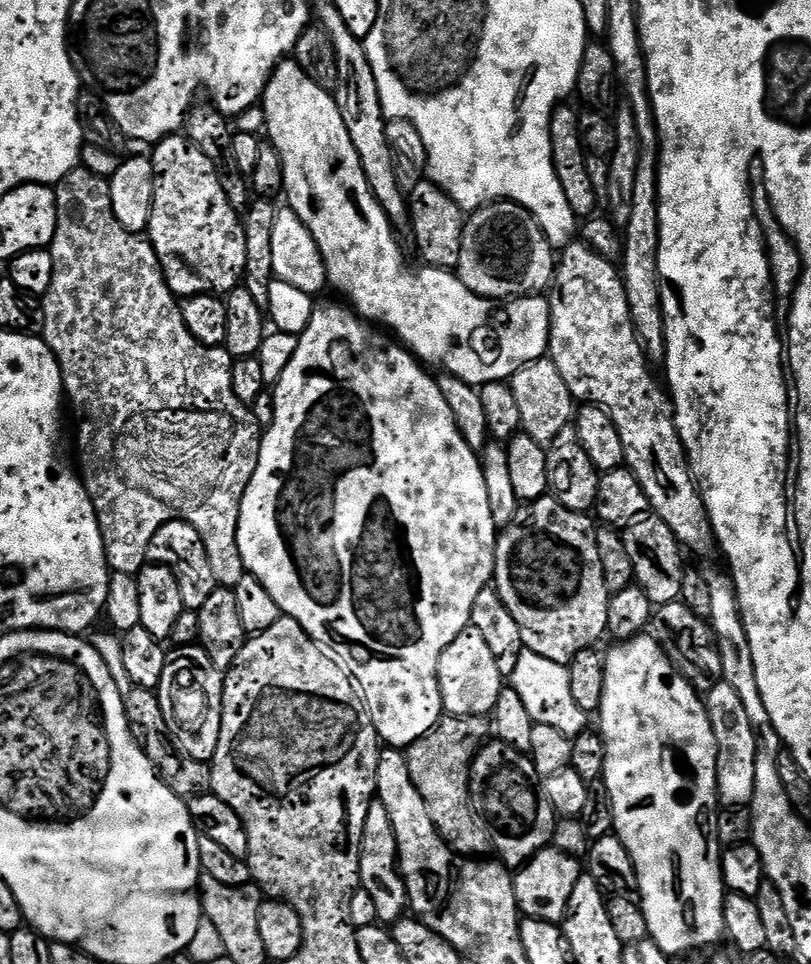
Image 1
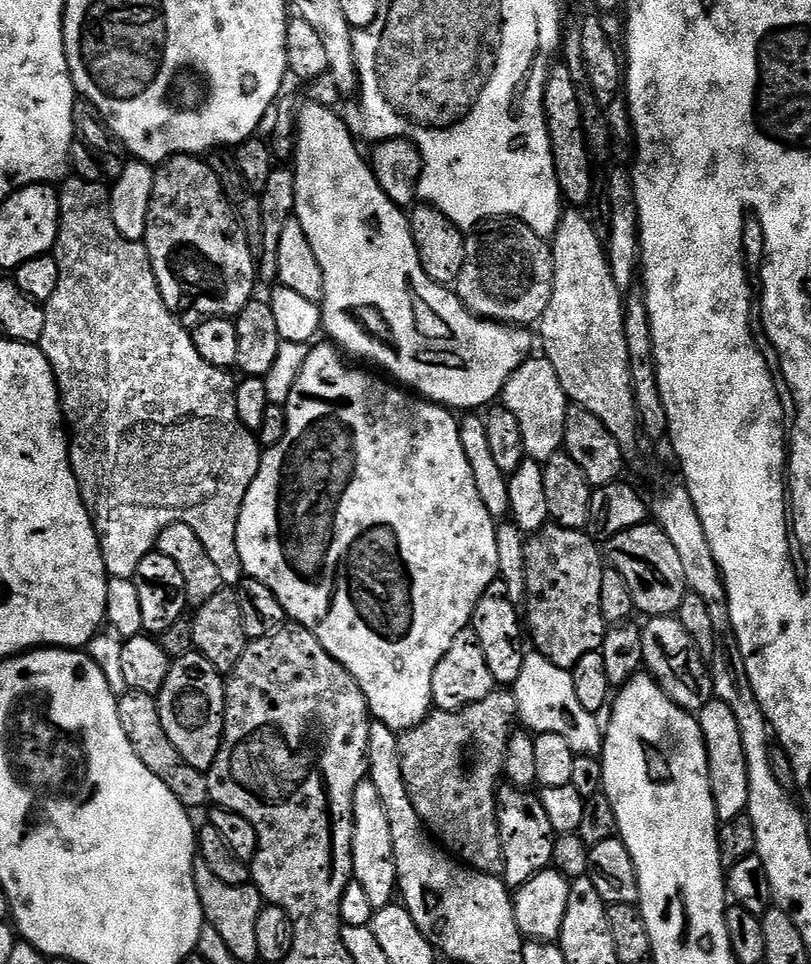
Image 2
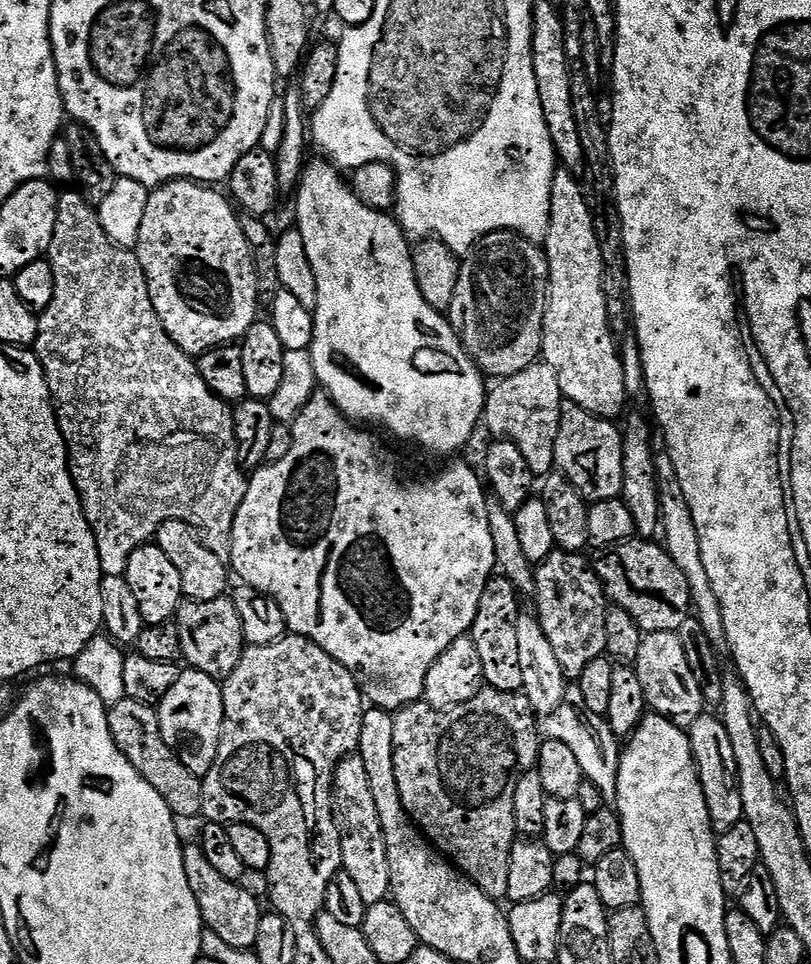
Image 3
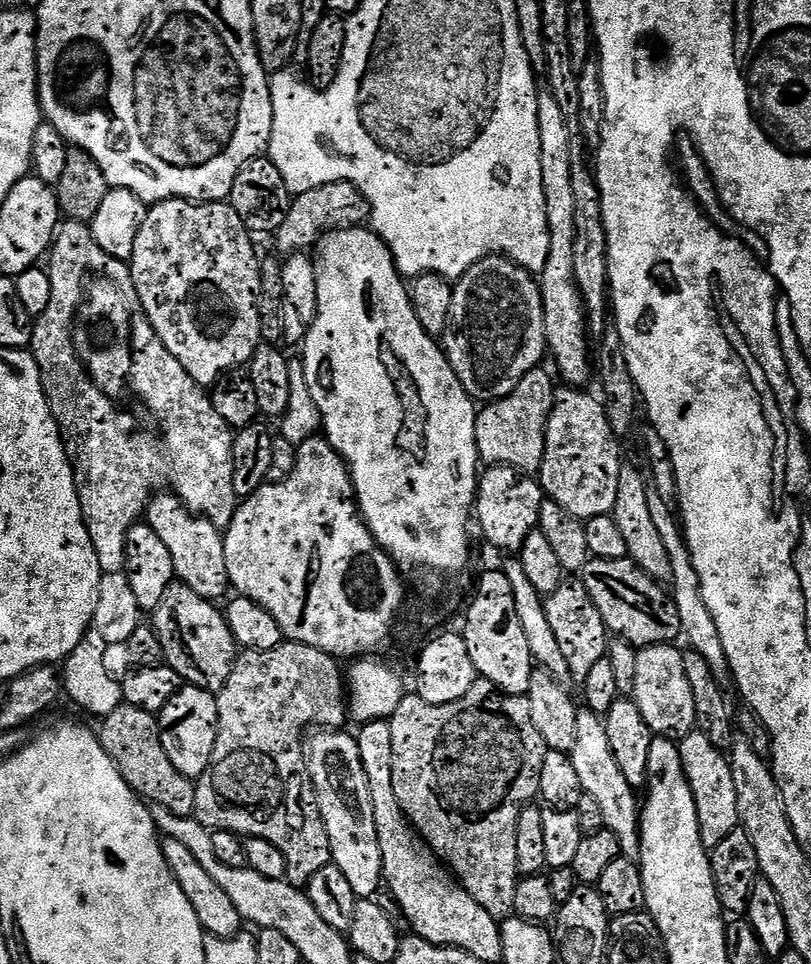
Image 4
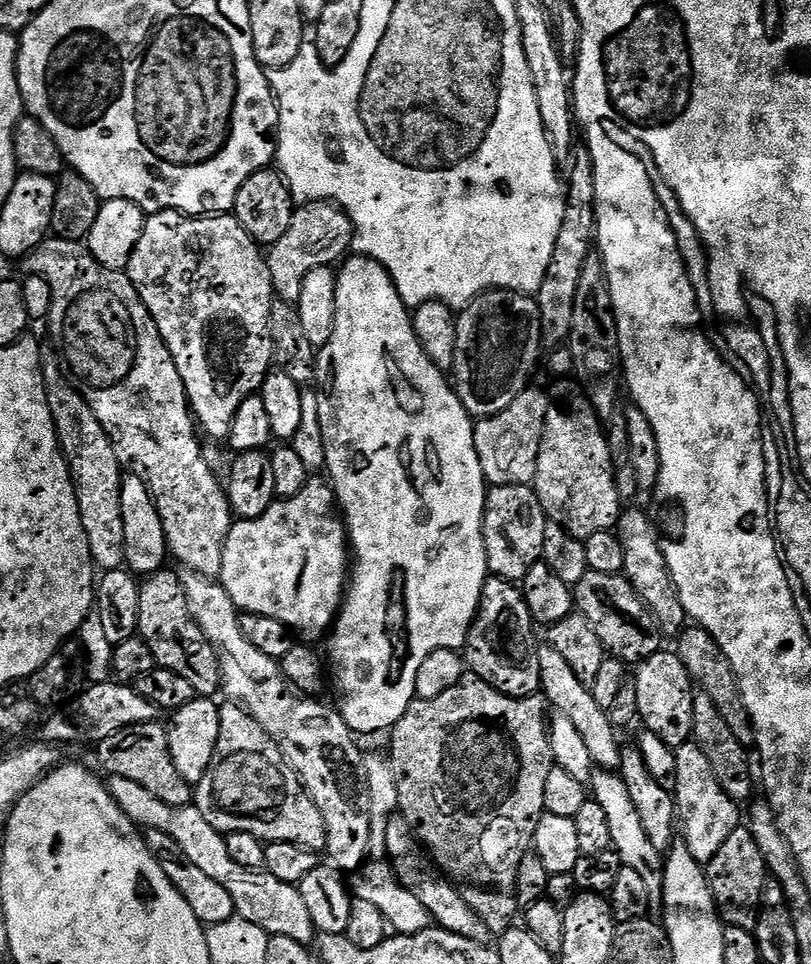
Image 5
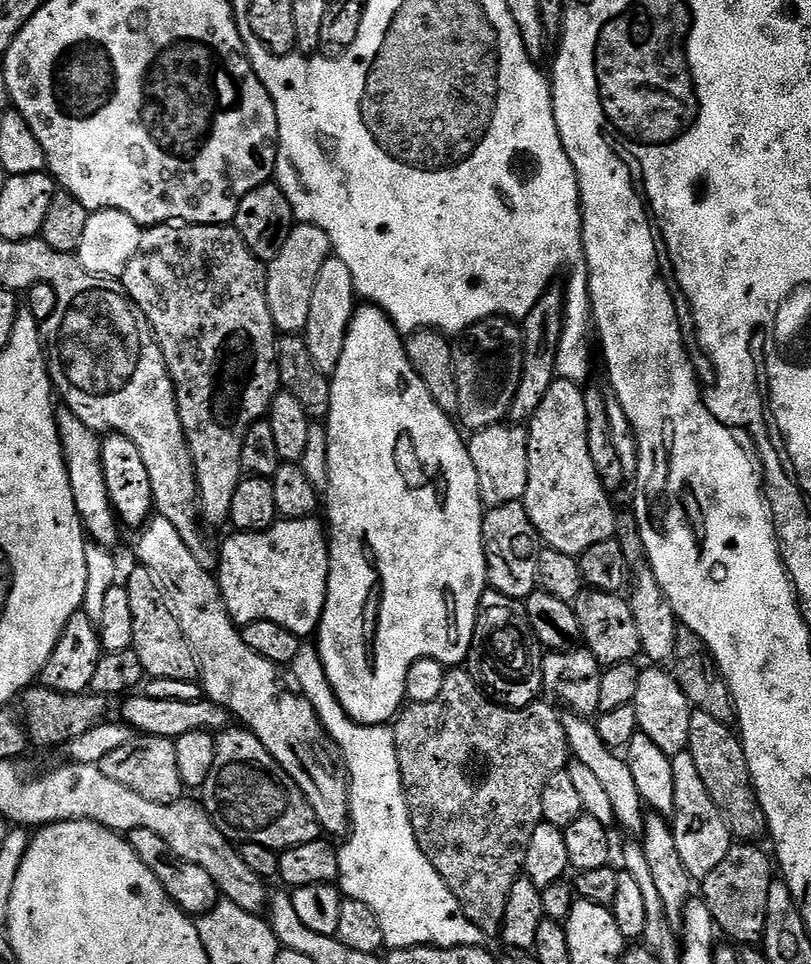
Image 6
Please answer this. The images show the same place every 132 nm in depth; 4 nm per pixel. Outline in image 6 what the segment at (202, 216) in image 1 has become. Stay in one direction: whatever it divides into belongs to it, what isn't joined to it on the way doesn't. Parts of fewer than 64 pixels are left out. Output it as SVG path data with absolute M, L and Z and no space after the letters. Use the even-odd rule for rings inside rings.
M171 223L159 226L148 226L140 233L138 250L134 258L126 266L122 277L123 291L139 306L152 332L156 335L156 343L159 344L164 361L168 367L168 373L172 379L172 385L176 388L176 401L178 402L178 414L182 418L184 437L188 440L188 449L192 455L192 465L196 468L196 486L198 489L198 503L205 521L212 524L225 523L228 520L230 502L234 499L234 490L242 479L240 459L242 458L242 442L254 426L254 422L265 419L268 408L272 404L277 392L281 391L280 375L278 374L278 362L276 361L276 342L278 333L274 322L270 318L270 306L266 302L266 268L261 261L256 259L253 252L242 242L235 227L227 224L184 224L173 226Z

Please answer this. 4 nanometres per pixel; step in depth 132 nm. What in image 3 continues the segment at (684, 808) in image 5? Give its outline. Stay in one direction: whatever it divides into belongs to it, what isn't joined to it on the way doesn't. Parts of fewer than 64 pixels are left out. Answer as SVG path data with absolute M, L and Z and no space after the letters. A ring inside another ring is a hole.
M716 714L700 716L695 722L687 725L686 731L696 759L696 769L700 775L700 785L706 798L706 810L710 814L713 833L730 830L730 826L738 826L738 822L744 819L734 742L730 742L730 734L724 721Z

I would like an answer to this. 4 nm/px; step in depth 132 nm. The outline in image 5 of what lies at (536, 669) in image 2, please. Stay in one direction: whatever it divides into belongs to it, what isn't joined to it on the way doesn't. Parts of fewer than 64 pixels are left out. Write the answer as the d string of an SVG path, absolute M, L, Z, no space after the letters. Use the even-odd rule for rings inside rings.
M596 770L592 773L590 785L591 799L602 806L610 825L611 849L620 856L623 867L634 870L645 882L646 890L650 890L650 913L660 914L664 911L664 856L654 850L646 829L638 818L638 809L626 791L626 782L612 770Z

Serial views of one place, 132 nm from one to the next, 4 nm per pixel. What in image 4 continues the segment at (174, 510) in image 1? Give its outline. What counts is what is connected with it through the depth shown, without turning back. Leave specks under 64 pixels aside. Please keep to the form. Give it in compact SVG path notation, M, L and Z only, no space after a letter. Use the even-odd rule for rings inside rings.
M65 219L57 228L56 239L52 241L52 247L47 253L46 271L50 278L50 303L46 306L46 310L42 310L40 316L35 317L30 351L40 371L48 405L54 414L57 426L60 427L64 448L68 451L68 460L72 464L72 473L76 479L86 530L90 534L90 542L94 542L101 573L118 572L123 569L124 544L128 541L128 531L147 513L149 502L161 490L171 490L190 511L203 516L214 527L221 530L228 529L238 507L232 461L234 429L226 423L222 414L218 414L218 410L214 410L211 395L202 385L194 382L194 378L190 378L190 374L182 370L182 362L178 362L178 358L174 358L174 354L166 350L162 338L158 338L147 316L140 314L132 321L130 388L148 403L149 410L156 415L156 420L164 431L161 440L148 432L135 432L132 429L131 418L116 409L117 401L92 381L91 376L84 371L84 363L76 354L74 325L78 320L82 289L86 281L93 274L103 273L107 279L116 284L128 286L132 282L131 267L125 261L115 260L113 256L106 254L106 250L102 250L96 239L92 237L92 229L88 224Z

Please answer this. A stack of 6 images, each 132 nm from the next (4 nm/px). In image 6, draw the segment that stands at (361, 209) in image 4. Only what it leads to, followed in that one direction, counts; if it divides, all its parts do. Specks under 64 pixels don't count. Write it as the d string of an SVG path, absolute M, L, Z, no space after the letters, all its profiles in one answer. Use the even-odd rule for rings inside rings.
M297 223L282 245L282 250L266 264L266 302L277 333L303 333L310 322L310 301L314 298L314 278L333 255L330 238L318 226Z

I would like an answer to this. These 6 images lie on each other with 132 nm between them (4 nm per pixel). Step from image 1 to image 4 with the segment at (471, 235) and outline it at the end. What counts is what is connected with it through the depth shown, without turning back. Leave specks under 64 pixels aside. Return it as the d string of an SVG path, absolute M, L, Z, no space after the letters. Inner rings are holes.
M497 254L478 261L466 274L455 281L452 293L454 302L450 306L450 322L442 337L442 347L450 366L458 374L466 394L476 402L491 402L506 398L514 386L526 374L541 367L540 359L548 352L544 303L537 277L515 260Z

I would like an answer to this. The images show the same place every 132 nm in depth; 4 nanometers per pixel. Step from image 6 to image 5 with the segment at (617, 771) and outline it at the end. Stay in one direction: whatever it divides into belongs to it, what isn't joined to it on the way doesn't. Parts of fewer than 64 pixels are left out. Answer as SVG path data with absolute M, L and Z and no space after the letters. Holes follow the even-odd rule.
M550 646L541 647L538 651L538 670L540 671L540 692L545 700L555 711L566 714L570 722L574 722L578 734L582 734L582 742L586 742L586 750L590 750L590 758L593 765L604 770L616 770L620 766L620 750L622 741L619 740L618 730L612 725L612 719L608 717L607 711L594 702L594 694L591 687L582 682L570 670L566 658L558 654Z

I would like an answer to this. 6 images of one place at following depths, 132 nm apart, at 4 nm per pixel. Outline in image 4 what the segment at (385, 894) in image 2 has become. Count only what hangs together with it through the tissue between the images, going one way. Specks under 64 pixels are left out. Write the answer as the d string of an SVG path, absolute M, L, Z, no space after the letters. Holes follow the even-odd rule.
M320 730L316 737L306 744L308 772L312 775L312 785L316 787L316 801L322 822L326 826L326 838L330 842L332 863L342 870L350 890L358 898L372 898L382 888L384 867L382 866L382 846L378 846L378 826L374 823L374 802L370 802L370 782L366 782L366 770L362 766L362 754L356 745L356 736L347 736L344 730Z

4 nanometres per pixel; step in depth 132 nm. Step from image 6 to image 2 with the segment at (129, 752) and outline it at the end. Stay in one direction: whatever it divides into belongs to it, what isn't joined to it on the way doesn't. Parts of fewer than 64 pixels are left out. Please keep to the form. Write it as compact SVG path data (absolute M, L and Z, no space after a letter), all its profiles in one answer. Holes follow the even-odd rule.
M129 690L117 699L116 705L118 706L118 718L122 718L122 730L126 730L126 738L130 738L130 746L134 746L134 754L142 758L146 770L162 778L162 782L166 782L166 787L170 789L170 794L174 794L174 798L178 798L178 802L182 802L184 808L195 810L203 804L207 805L209 803L207 775L186 763L182 754L174 750L174 742L166 738L166 730L162 730L157 697L145 692Z

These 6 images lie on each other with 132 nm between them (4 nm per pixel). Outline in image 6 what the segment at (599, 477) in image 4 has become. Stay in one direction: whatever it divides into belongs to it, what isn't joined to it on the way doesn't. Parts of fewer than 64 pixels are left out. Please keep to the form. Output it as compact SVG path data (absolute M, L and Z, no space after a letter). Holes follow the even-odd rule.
M557 378L546 390L542 406L533 414L528 430L528 481L523 506L530 522L547 547L580 557L598 542L616 535L613 497L602 486L586 446L588 419L584 388L577 381Z

